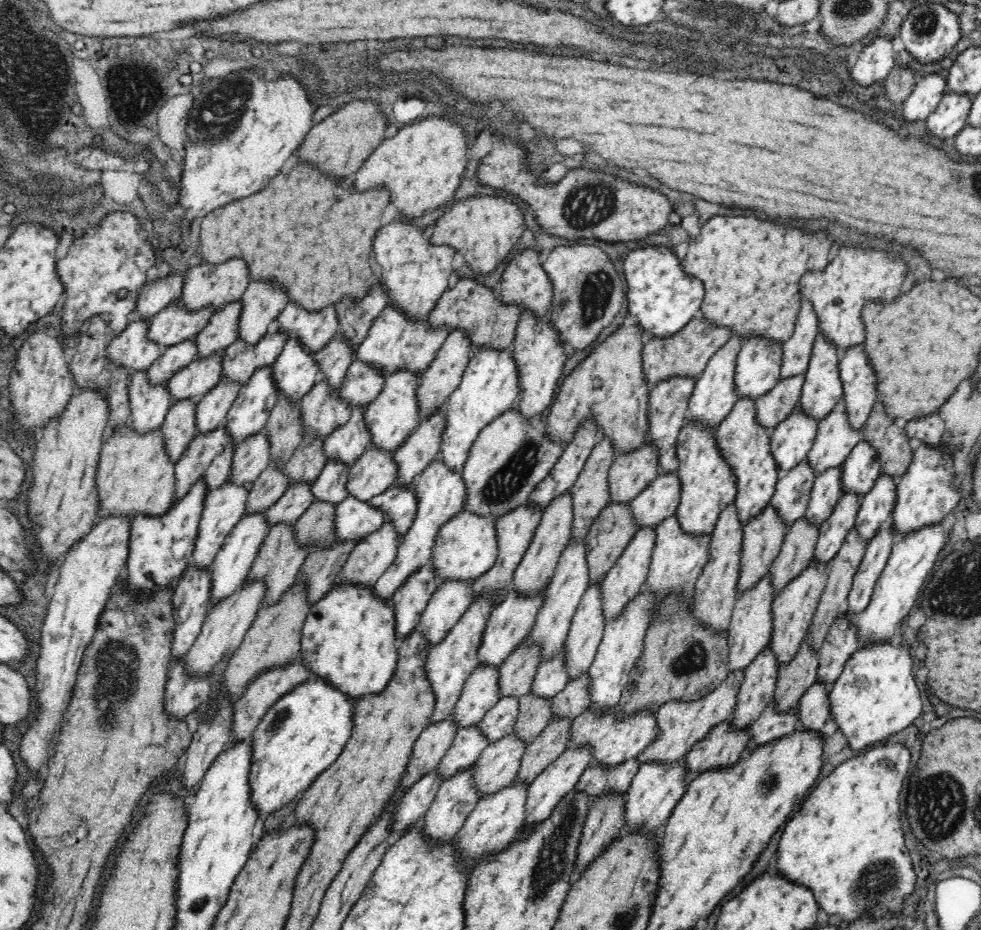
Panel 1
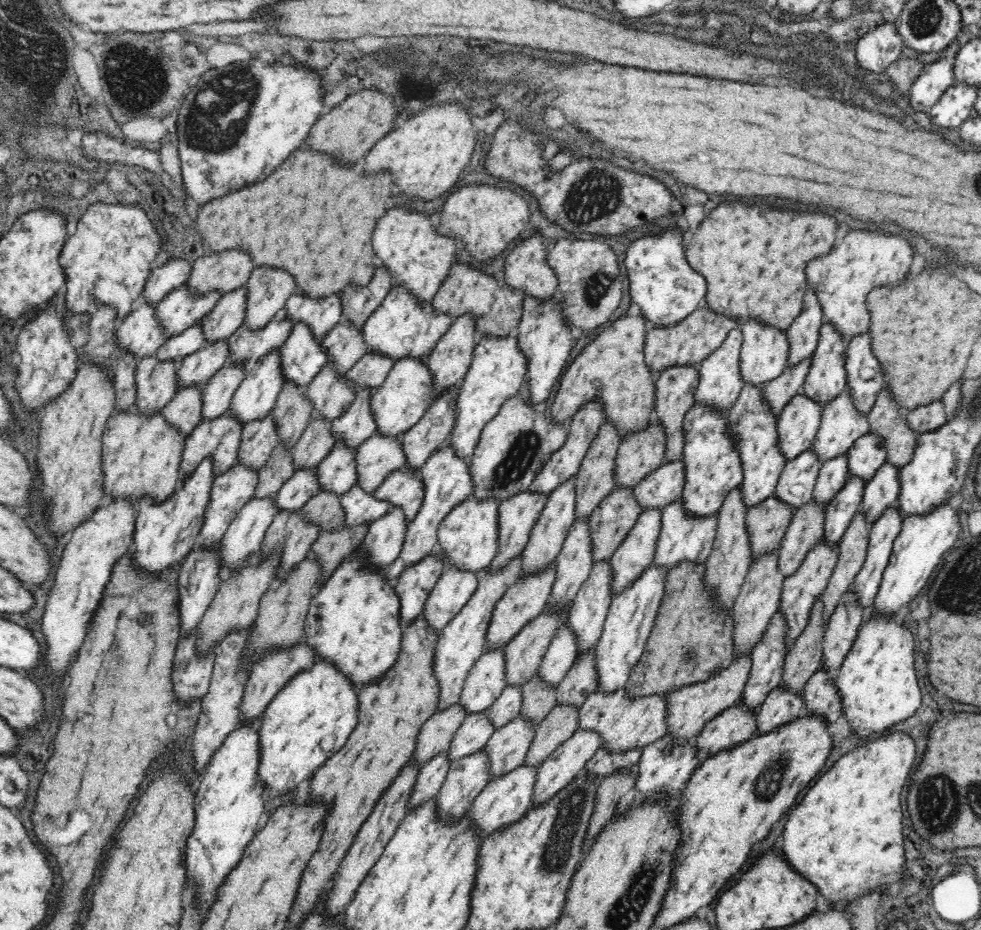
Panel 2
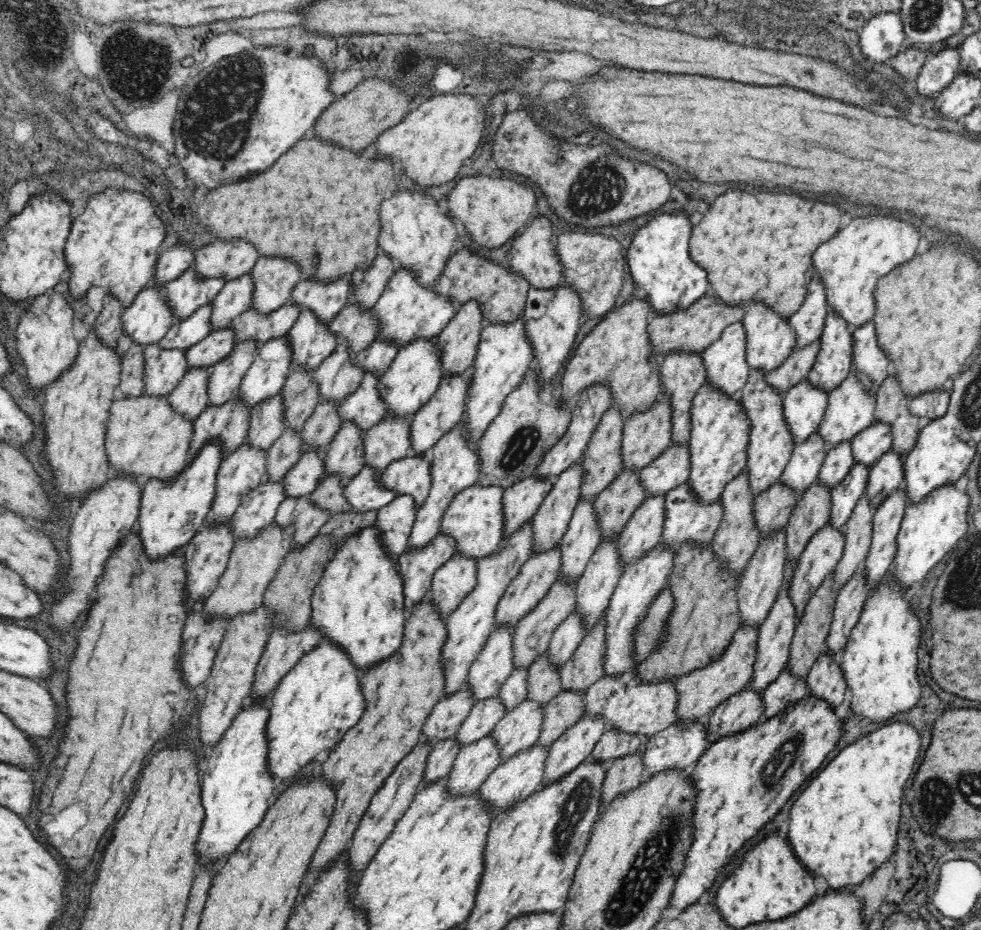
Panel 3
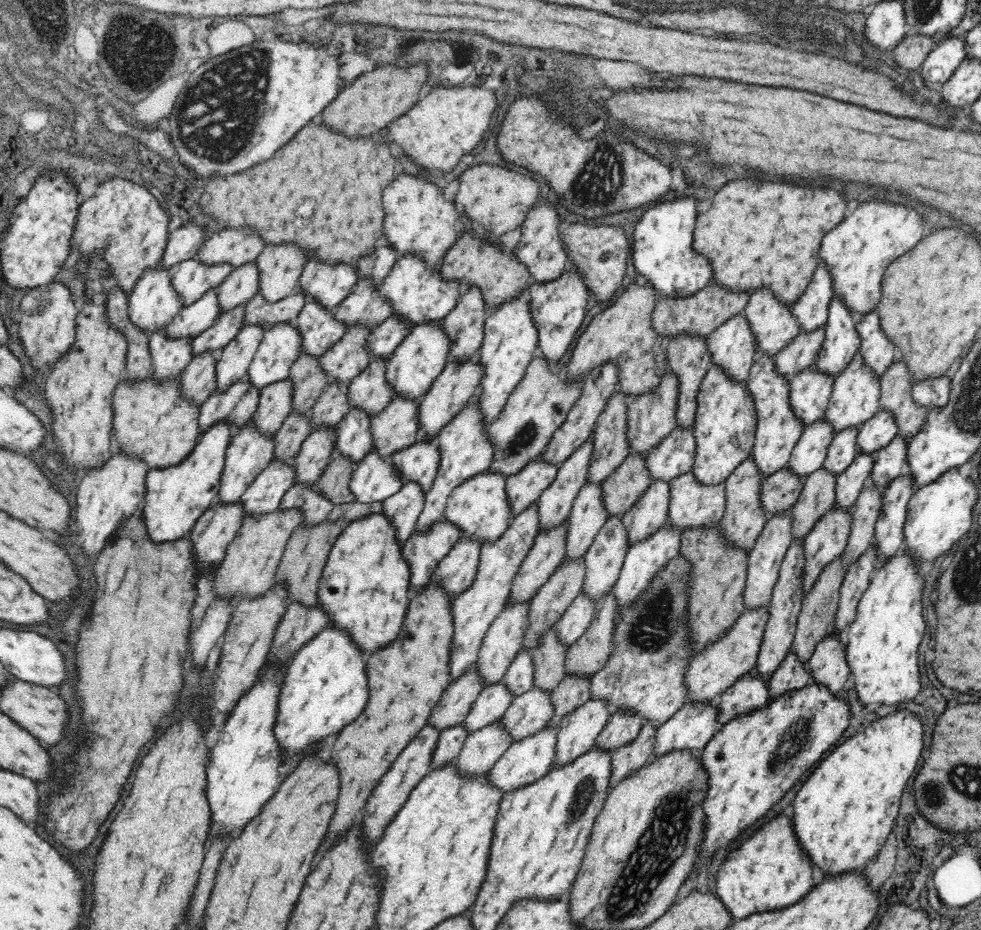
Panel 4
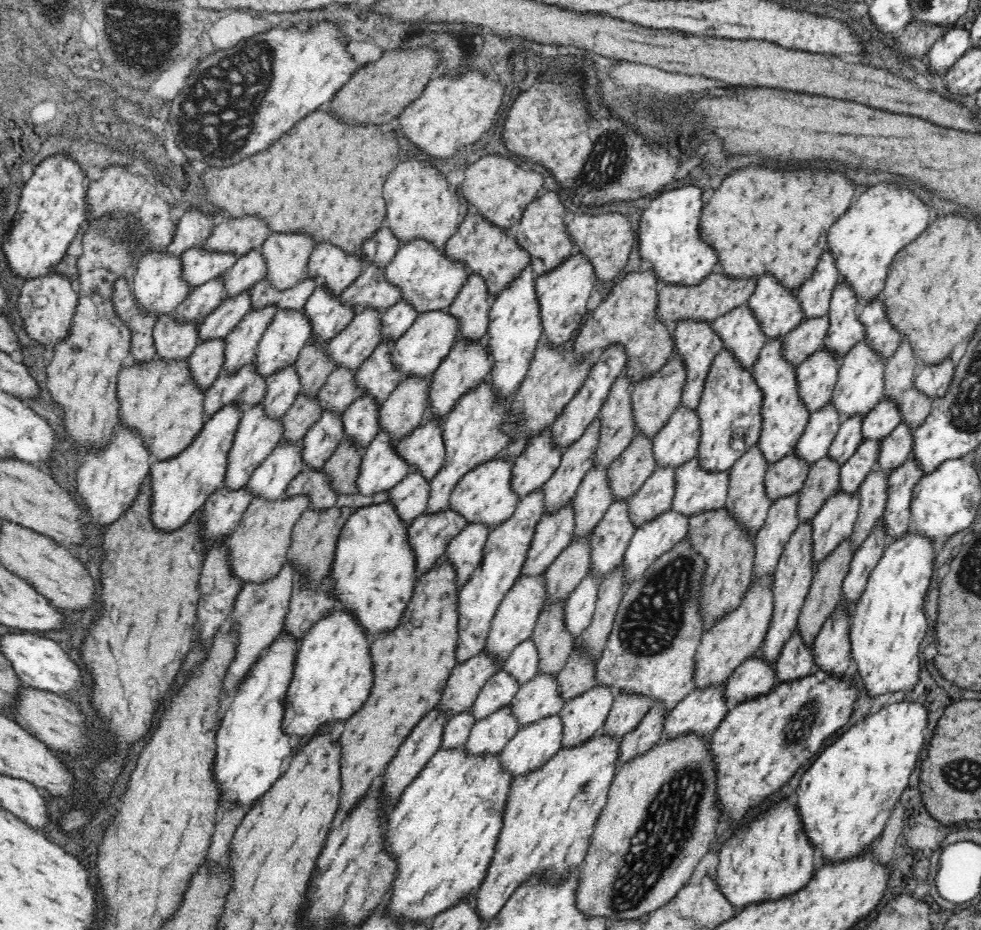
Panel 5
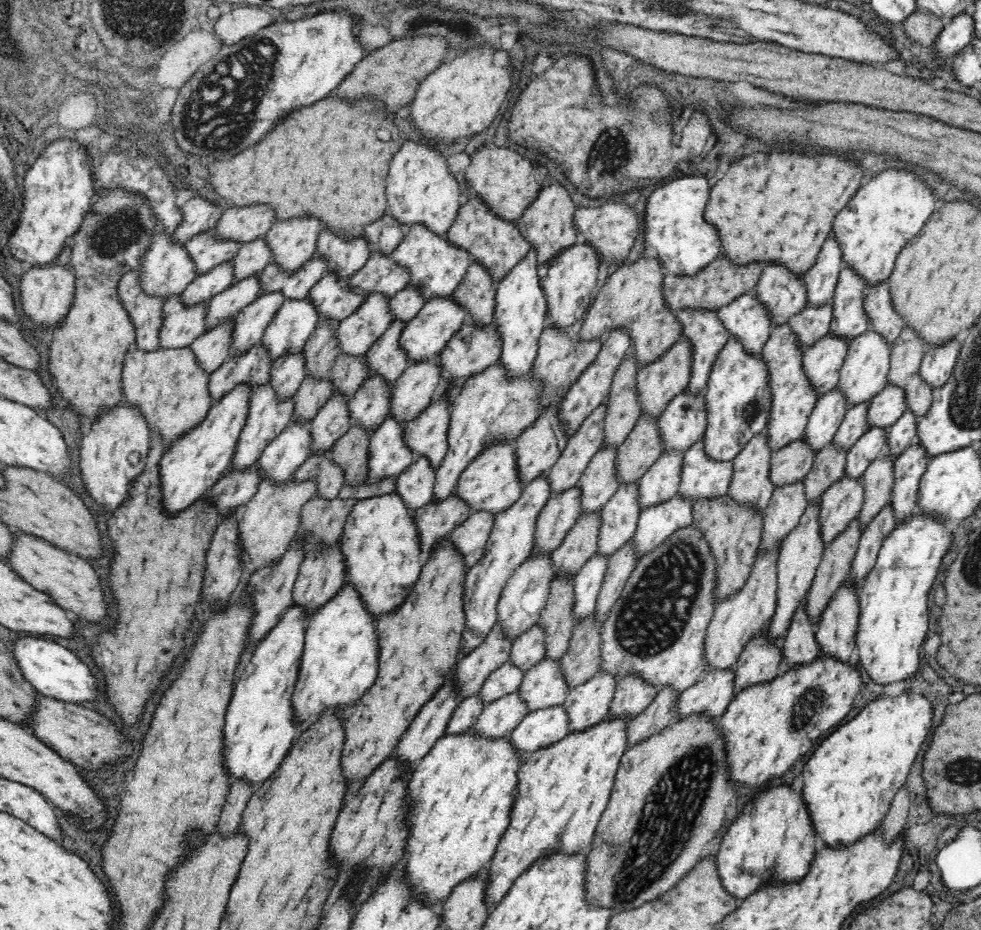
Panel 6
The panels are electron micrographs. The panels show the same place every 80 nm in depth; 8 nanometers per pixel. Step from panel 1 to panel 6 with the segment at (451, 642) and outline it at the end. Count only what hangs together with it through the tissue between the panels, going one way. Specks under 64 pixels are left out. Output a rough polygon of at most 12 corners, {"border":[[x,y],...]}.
{"border":[[548,474],[495,516],[465,574],[460,657],[496,624],[501,592],[532,555]]}

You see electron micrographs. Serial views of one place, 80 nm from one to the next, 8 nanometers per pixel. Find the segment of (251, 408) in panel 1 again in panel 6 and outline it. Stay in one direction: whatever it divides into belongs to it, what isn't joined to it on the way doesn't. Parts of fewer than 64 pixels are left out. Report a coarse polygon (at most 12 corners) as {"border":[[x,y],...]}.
{"border":[[308,297],[285,300],[261,338],[270,364],[302,352],[319,324]]}

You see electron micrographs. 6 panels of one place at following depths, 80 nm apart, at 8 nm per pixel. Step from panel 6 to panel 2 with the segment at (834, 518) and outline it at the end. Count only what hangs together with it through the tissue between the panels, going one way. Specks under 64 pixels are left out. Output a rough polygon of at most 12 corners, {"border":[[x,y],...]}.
{"border":[[821,542],[783,581],[786,654],[808,624],[838,554]]}

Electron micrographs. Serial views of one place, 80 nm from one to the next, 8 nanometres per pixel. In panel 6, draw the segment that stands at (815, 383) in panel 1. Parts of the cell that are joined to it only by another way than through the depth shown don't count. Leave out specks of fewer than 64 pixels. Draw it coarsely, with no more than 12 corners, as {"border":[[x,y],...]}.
{"border":[[841,270],[829,332],[849,342],[870,329],[864,281]]}

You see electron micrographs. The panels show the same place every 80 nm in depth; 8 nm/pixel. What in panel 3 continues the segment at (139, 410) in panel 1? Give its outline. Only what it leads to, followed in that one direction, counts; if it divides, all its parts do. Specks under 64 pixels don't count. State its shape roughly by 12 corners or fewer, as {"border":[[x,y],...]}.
{"border":[[148,345],[144,395],[166,397],[186,370],[185,352]]}

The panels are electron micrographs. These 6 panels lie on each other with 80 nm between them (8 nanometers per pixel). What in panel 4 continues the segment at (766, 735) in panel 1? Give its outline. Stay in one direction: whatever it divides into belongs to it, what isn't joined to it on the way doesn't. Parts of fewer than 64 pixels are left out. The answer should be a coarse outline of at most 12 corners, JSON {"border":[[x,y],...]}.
{"border":[[790,651],[767,682],[768,702],[812,683],[807,665]]}

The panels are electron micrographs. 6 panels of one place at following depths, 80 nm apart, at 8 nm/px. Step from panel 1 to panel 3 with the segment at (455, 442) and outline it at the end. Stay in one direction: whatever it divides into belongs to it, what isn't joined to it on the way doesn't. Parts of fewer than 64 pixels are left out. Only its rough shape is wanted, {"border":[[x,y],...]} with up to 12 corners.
{"border":[[522,318],[485,324],[462,437],[476,448],[532,368]]}

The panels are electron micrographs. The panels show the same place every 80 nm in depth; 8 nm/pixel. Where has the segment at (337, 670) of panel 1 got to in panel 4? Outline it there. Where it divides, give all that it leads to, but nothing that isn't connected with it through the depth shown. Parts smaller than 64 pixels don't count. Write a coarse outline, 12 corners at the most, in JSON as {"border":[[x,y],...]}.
{"border":[[382,512],[334,542],[318,607],[364,658],[398,640],[410,572]]}

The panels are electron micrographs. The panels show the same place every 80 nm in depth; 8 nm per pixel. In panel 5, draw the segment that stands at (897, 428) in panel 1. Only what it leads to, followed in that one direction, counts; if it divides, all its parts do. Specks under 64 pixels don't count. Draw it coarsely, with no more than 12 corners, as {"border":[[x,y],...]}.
{"border":[[901,341],[884,366],[883,398],[910,430],[926,420],[930,397],[914,385],[914,349]]}

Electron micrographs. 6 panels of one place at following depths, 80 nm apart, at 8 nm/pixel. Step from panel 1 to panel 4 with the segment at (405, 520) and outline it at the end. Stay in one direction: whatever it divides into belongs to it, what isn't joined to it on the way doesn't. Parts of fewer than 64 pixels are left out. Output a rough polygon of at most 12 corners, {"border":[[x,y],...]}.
{"border":[[418,440],[389,462],[402,485],[425,496],[439,458],[436,441]]}

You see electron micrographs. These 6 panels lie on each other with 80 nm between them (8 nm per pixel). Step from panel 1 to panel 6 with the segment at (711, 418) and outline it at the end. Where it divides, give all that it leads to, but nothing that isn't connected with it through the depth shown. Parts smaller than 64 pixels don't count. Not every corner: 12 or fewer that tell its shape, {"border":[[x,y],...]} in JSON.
{"border":[[754,292],[717,312],[748,355],[773,331]]}

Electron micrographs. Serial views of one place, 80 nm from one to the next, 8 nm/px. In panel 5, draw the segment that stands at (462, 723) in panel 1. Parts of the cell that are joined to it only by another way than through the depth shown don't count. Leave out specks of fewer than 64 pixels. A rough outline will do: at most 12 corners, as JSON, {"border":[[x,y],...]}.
{"border":[[544,577],[517,580],[500,603],[485,648],[504,668],[531,638],[544,602]]}

